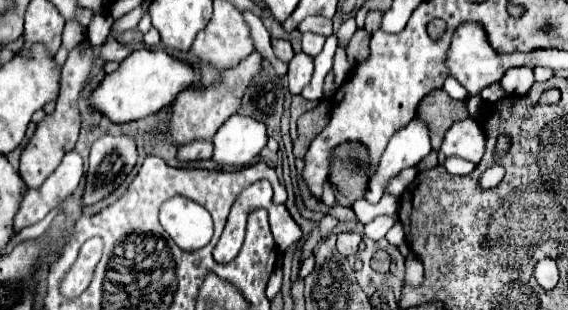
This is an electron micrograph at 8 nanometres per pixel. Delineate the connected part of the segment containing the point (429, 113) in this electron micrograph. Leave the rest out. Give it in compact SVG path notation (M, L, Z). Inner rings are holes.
M433 90L427 94L417 108L417 118L429 128L433 150L439 148L443 134L457 121L469 118L465 100L453 100L445 90Z

